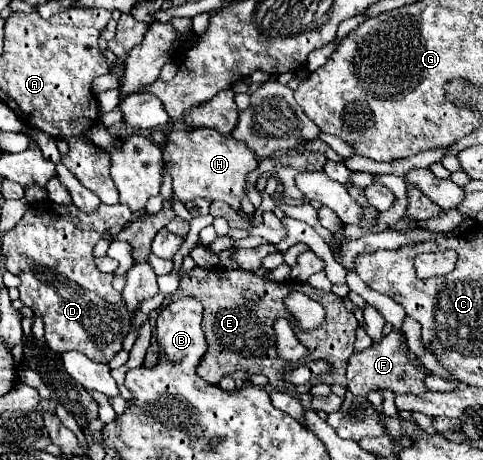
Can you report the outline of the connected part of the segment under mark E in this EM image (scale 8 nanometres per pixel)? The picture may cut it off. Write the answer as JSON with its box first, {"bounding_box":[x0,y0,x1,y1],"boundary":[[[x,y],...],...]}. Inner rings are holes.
{"bounding_box":[170,265,310,393],"boundary":[[[222,265],[212,269],[194,267],[180,281],[178,291],[170,299],[194,297],[204,305],[204,331],[208,337],[208,351],[200,359],[198,375],[208,383],[218,383],[224,375],[232,375],[236,371],[262,373],[270,379],[270,385],[276,389],[284,389],[288,393],[308,393],[310,385],[292,385],[284,379],[288,369],[294,369],[296,363],[288,363],[278,357],[274,341],[272,341],[272,325],[278,317],[284,317],[284,295],[290,291],[290,285],[276,283],[272,279],[258,277],[250,271],[242,269],[226,269]],[[254,289],[260,295],[260,303],[250,303],[244,299],[242,291]]]}

